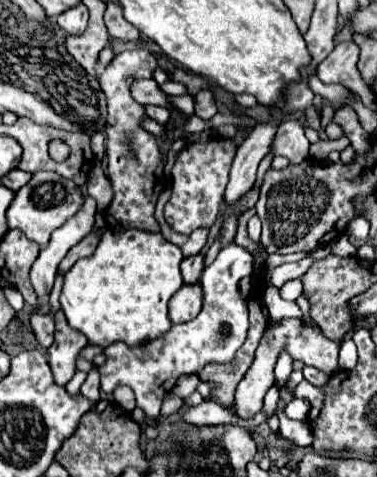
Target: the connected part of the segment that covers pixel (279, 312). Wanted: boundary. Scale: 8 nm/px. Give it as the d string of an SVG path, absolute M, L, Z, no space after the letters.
M260 279L263 286L263 300L268 308L269 317L275 321L291 316L303 316L301 308L297 306L297 302L287 302L281 298L279 289L275 288L269 281Z

